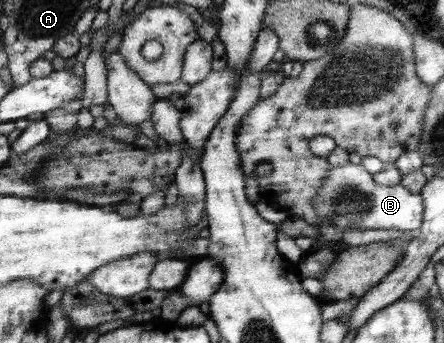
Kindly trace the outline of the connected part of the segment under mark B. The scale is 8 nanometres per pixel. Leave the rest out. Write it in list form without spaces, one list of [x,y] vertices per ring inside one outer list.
[[[353,163],[332,167],[329,175],[325,176],[325,181],[321,184],[317,195],[312,199],[312,204],[319,215],[319,223],[316,224],[318,228],[326,218],[336,225],[338,238],[334,242],[341,241],[346,229],[392,229],[416,232],[423,224],[423,212],[426,210],[423,196],[420,193],[414,194],[400,183],[397,185],[379,184],[374,179],[373,173],[368,172],[362,164],[354,165]]]

